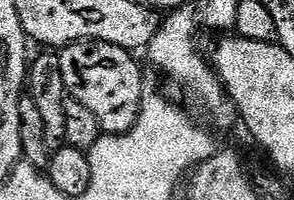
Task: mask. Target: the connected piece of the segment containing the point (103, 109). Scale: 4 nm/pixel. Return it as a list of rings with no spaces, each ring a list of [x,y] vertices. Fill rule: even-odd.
[[[73,42],[60,51],[61,63],[63,64],[63,80],[68,97],[79,100],[101,125],[102,134],[126,134],[135,128],[137,117],[141,111],[141,103],[147,97],[145,90],[145,78],[141,75],[141,66],[136,62],[134,55],[128,50],[119,48],[115,44],[106,42]]]

